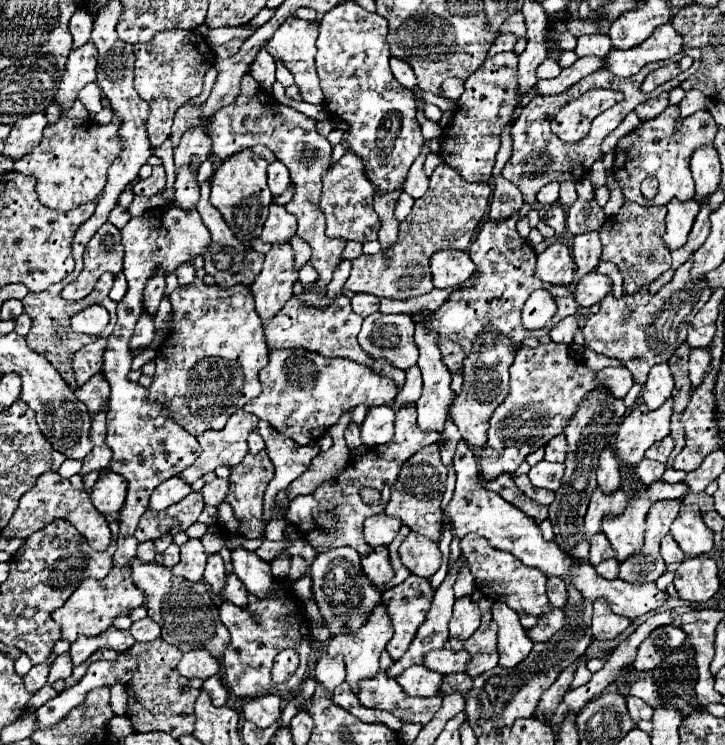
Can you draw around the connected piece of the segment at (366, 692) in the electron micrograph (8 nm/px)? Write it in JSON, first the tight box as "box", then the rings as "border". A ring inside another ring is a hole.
{"box":[357,669,441,725],"border":[[[383,669],[367,681],[359,681],[357,699],[363,707],[369,709],[385,709],[399,717],[403,723],[419,723],[427,725],[433,713],[437,713],[441,705],[441,697],[409,697],[399,689],[399,683]]]}

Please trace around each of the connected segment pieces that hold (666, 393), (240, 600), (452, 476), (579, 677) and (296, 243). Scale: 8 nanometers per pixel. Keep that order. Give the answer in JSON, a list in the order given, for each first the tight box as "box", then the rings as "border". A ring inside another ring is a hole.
[{"box":[643,363,673,409],"border":[[[667,363],[655,365],[649,371],[649,377],[643,385],[643,403],[649,409],[659,409],[671,397],[671,391],[673,391],[673,375],[669,365]]]},{"box":[223,575,247,609],"border":[[[227,575],[227,585],[223,591],[223,597],[241,609],[247,607],[247,589],[245,589],[243,581],[239,581],[239,577],[235,577],[235,575]]]},{"box":[441,466,456,509],"border":[[[453,466],[448,468],[448,475],[446,480],[445,493],[443,494],[443,499],[441,500],[442,509],[448,505],[449,501],[451,501],[456,484],[456,472]]]},{"box":[571,659,592,688],"border":[[[579,659],[579,669],[575,671],[575,679],[571,682],[571,688],[581,687],[581,685],[585,685],[592,678],[592,673],[587,669],[586,663],[585,659]]]},{"box":[289,235,311,269],"border":[[[297,235],[289,243],[291,243],[293,251],[295,251],[295,269],[301,269],[305,265],[305,261],[309,261],[309,257],[311,257],[311,247],[309,247],[307,241],[303,241]]]}]

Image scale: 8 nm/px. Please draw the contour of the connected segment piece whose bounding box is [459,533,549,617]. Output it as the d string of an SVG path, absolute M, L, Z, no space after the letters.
M473 533L463 537L459 545L461 545L461 555L467 559L471 573L475 577L477 591L481 591L485 597L489 597L493 601L507 603L513 611L525 611L525 613L537 615L537 617L547 613L547 609L549 609L549 599L545 595L547 577L541 571L537 571L533 567L525 567L511 553L493 549L483 537L473 535Z

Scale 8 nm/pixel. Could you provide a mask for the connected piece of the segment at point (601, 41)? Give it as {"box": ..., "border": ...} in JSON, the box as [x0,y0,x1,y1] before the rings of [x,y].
{"box":[575,33,611,57],"border":[[[599,33],[599,35],[581,35],[577,39],[577,47],[575,47],[575,53],[579,57],[587,57],[587,55],[605,57],[609,51],[611,51],[611,43],[605,37],[605,33]]]}

